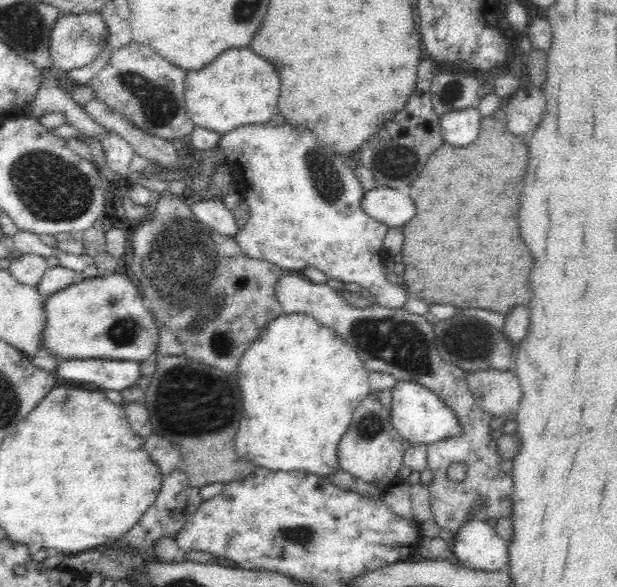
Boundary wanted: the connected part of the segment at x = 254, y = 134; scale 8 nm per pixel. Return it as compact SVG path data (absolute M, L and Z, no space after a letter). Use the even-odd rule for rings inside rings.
M286 120L283 124L257 124L254 122L254 124L238 126L238 128L226 132L226 134L221 134L218 145L216 145L215 148L221 152L224 164L232 169L235 189L243 195L244 201L250 209L248 222L244 228L234 236L246 256L272 263L283 268L285 271L300 270L305 266L315 266L324 272L328 279L335 278L342 280L342 282L346 283L349 287L361 290L363 294L367 295L371 304L393 309L403 309L404 306L406 306L406 302L408 302L410 296L413 296L412 292L410 292L404 284L392 285L386 279L384 269L381 267L383 264L382 258L380 258L380 251L383 250L382 239L388 228L386 225L381 224L381 222L370 218L362 211L360 200L362 200L365 190L361 187L360 181L353 173L352 167L346 165L345 157L334 154L332 148L328 148L326 144L322 144L320 138L308 130L308 128L305 128L305 126L291 124L290 122L286 122Z

